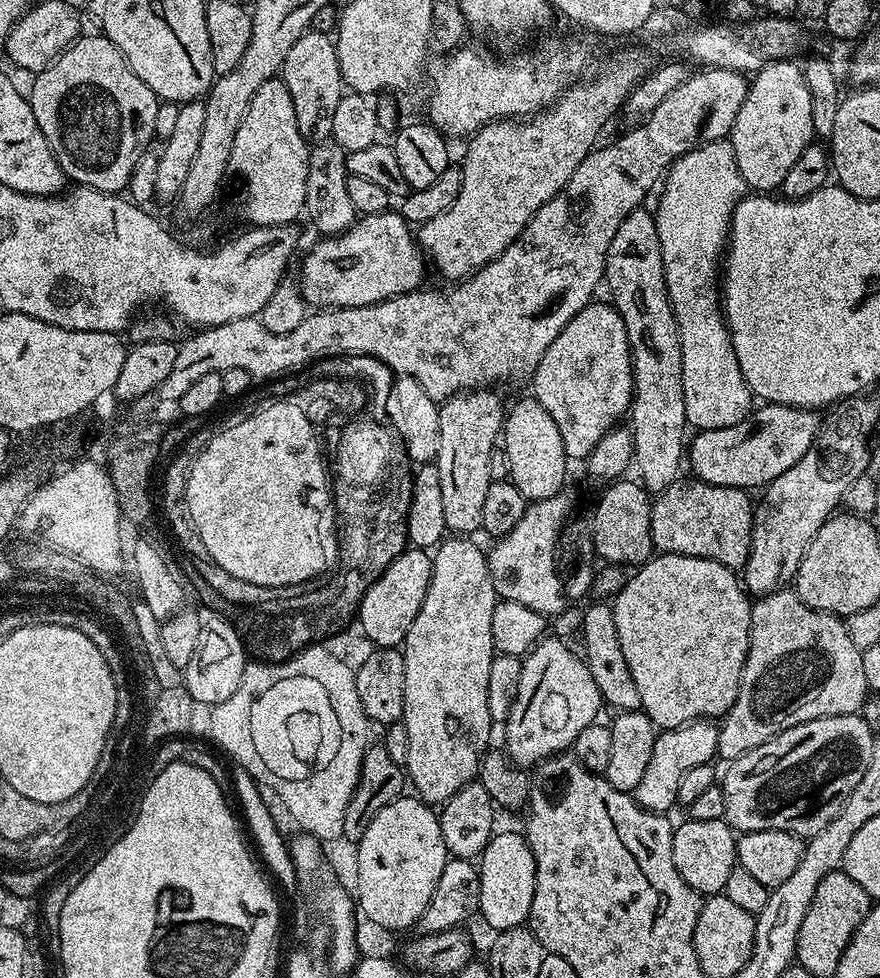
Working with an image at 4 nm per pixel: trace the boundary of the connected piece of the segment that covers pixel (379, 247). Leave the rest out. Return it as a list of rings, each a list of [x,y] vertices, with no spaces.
[[[399,211],[375,212],[369,216],[361,215],[347,228],[325,235],[304,256],[304,265],[300,268],[298,283],[300,293],[309,305],[320,310],[329,308],[361,308],[371,304],[380,304],[405,292],[414,292],[424,280],[426,253],[413,229]]]

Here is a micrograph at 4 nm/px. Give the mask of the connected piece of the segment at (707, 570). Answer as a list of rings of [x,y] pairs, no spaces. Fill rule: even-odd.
[[[677,552],[656,554],[647,564],[639,565],[629,575],[622,590],[611,601],[611,606],[614,610],[614,627],[618,630],[618,642],[622,645],[622,655],[626,658],[626,666],[630,666],[630,675],[634,677],[634,683],[638,685],[636,699],[639,707],[650,717],[657,729],[677,728],[701,718],[723,718],[730,710],[730,706],[734,706],[734,698],[740,689],[742,670],[748,657],[748,635],[752,629],[753,601],[741,577],[733,569],[722,566],[722,562],[714,562],[697,556],[680,556]]]

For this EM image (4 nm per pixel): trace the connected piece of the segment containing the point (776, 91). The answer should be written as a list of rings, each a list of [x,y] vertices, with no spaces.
[[[775,60],[751,77],[748,93],[730,133],[734,158],[744,183],[760,194],[779,189],[786,178],[786,170],[798,162],[802,150],[814,140],[810,90],[806,90],[801,65],[792,63],[796,62]]]

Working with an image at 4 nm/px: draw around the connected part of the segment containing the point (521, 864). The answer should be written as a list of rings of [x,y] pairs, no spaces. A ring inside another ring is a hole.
[[[497,831],[486,850],[478,857],[480,869],[480,911],[492,930],[501,932],[519,928],[530,914],[536,885],[536,863],[528,845],[528,837],[516,832]]]

